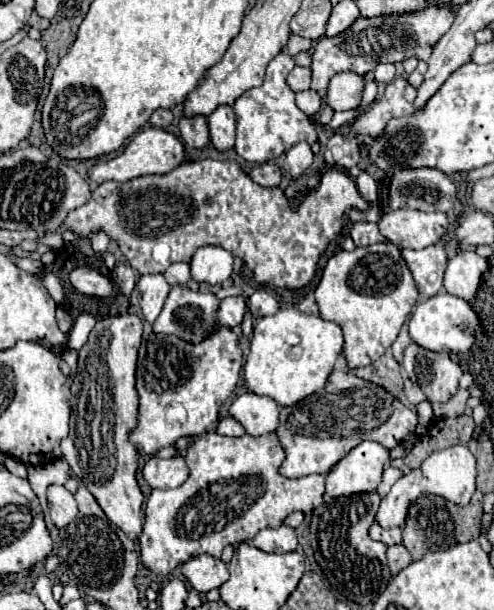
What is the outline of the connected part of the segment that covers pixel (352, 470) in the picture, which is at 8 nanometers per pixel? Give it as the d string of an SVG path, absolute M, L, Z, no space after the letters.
M363 440L327 474L327 494L339 498L359 492L375 492L387 460L389 450L383 444Z

